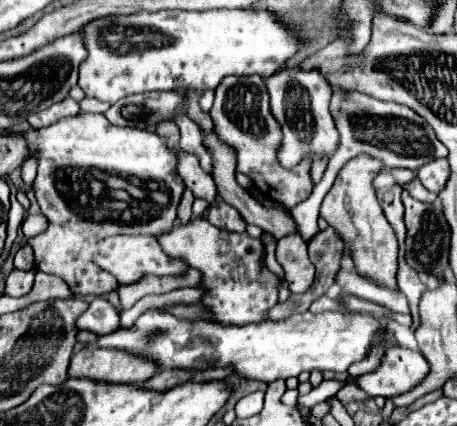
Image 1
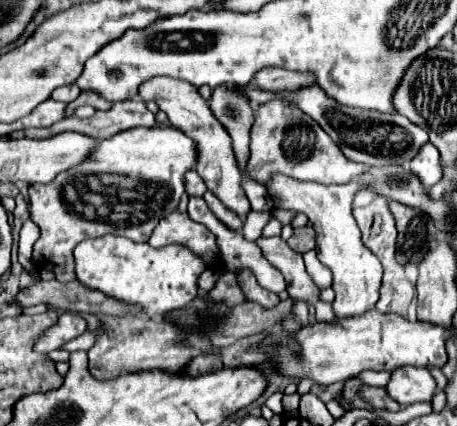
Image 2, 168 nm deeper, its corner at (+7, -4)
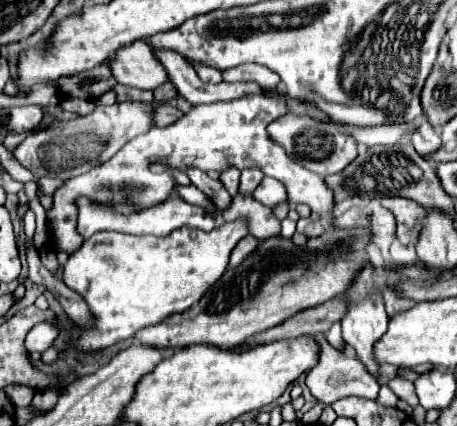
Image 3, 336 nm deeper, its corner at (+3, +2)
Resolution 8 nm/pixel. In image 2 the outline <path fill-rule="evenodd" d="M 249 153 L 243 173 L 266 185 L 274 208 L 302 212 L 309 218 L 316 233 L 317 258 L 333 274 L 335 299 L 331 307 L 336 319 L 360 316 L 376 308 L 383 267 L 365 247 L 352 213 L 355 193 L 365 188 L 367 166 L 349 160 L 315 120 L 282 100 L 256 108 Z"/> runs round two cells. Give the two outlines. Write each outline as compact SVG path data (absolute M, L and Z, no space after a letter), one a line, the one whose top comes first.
M272 100L256 108L249 153L243 173L255 183L263 185L276 173L285 174L294 180L323 185L348 184L354 180L363 180L367 174L367 166L344 156L315 120L282 100Z
M272 174L266 183L269 197L275 209L302 212L316 233L317 258L331 270L335 299L331 303L336 319L360 316L376 308L380 297L383 267L361 240L361 232L352 213L352 204L357 191L365 188L365 180L354 180L342 185L323 185L291 179L285 174Z

